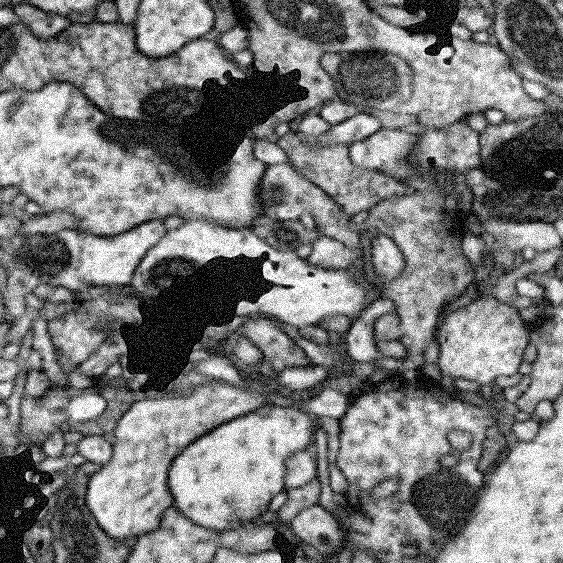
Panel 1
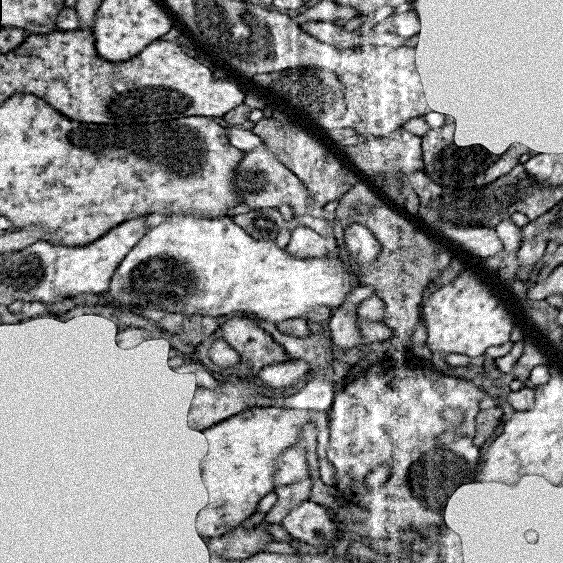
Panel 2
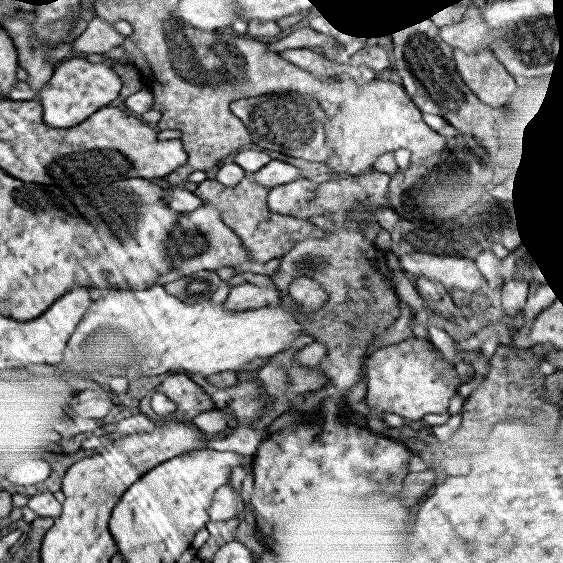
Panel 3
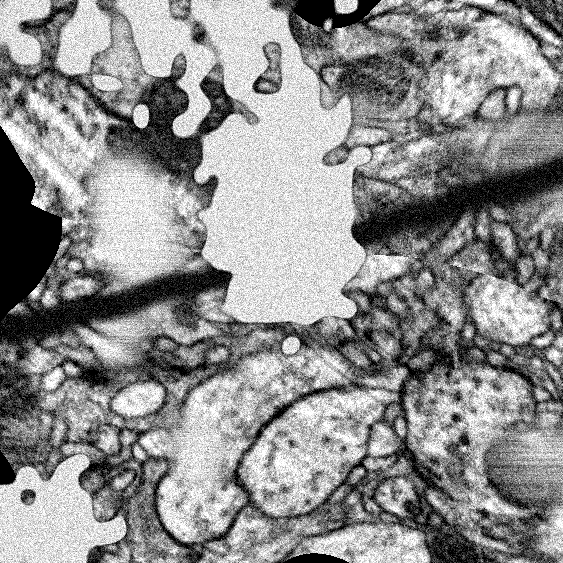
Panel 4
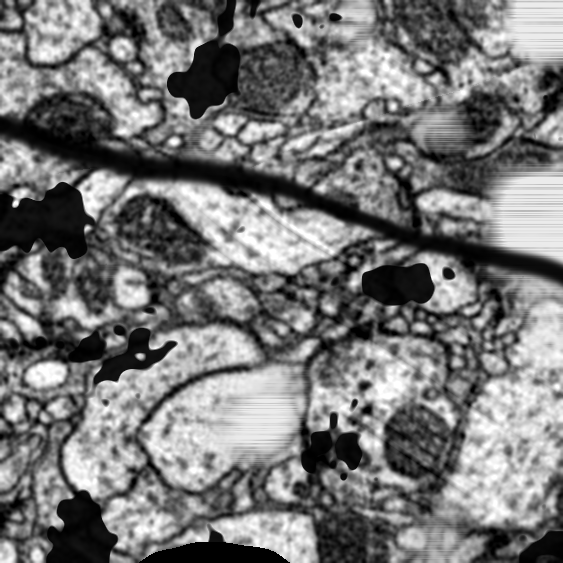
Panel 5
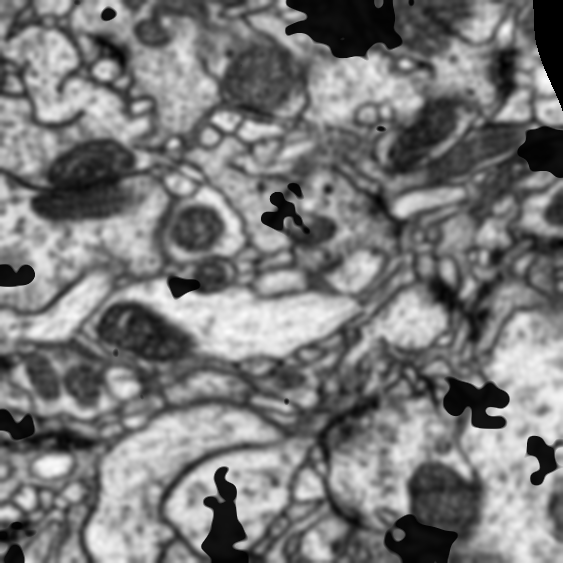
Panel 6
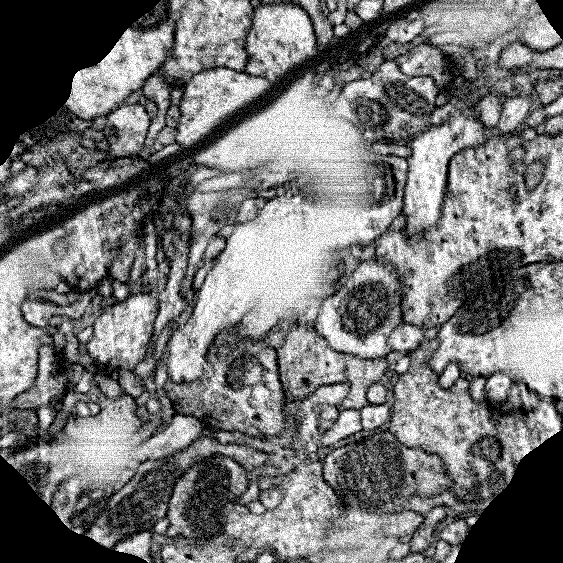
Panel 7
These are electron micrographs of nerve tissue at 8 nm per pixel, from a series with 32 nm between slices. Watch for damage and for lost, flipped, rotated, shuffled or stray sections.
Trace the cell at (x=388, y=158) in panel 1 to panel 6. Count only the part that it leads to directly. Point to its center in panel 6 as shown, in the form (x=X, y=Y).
(x=265, y=152)

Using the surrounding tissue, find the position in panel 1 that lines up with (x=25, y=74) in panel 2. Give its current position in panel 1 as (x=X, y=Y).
(x=64, y=61)

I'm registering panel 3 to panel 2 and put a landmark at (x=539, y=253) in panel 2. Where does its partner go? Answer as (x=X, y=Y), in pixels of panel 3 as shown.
(x=522, y=294)

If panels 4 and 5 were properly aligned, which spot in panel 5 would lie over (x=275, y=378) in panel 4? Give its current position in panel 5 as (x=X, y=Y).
(x=170, y=361)

